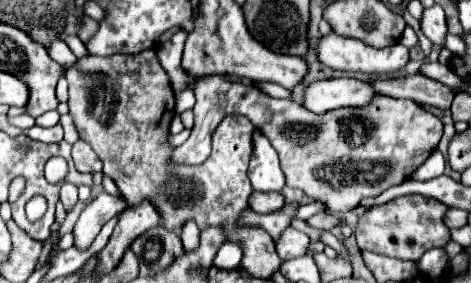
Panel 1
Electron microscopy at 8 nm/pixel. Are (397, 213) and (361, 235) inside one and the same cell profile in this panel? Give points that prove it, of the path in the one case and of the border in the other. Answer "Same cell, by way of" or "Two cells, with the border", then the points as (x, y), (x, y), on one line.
Same cell, by way of (391, 216), (375, 232)

